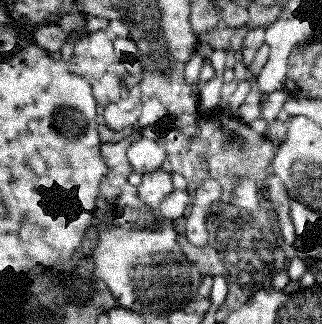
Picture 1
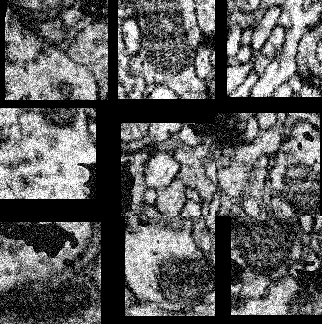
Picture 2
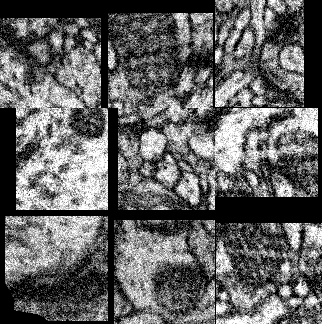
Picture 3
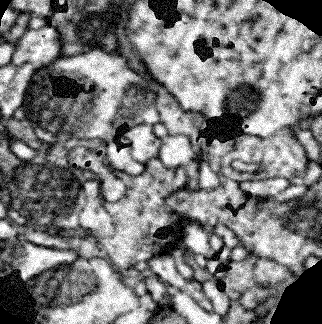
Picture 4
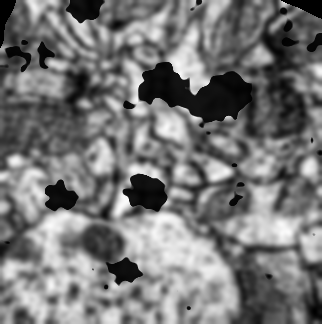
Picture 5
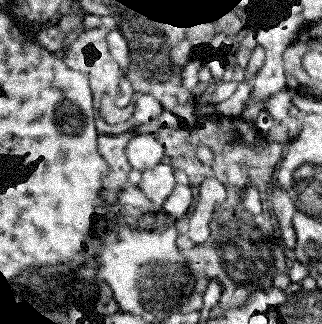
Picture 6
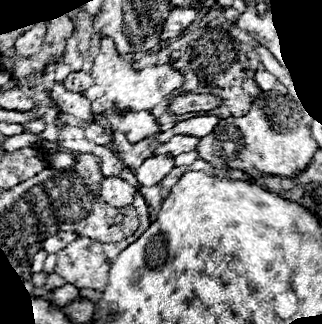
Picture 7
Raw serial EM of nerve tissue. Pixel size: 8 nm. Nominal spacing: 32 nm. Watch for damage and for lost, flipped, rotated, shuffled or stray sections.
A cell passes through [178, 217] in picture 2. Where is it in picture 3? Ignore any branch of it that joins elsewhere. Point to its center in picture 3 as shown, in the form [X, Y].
[154, 272]

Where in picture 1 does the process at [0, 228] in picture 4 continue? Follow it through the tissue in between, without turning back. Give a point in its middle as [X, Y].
[297, 269]

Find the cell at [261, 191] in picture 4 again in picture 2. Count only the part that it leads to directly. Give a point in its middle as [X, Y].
[130, 29]

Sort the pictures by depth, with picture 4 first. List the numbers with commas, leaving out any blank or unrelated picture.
4, 1, 6, 2, 3, 7, 5

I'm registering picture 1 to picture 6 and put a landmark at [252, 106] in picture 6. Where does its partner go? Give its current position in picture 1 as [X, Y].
[247, 108]

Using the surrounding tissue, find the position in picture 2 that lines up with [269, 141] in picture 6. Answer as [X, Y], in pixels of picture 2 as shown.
[258, 148]

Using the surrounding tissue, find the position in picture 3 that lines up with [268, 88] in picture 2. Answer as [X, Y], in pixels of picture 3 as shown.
[229, 94]

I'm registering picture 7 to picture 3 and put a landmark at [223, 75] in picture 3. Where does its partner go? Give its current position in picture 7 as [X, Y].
[53, 109]

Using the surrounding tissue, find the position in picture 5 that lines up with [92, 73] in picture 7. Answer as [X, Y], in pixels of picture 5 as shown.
[166, 54]

